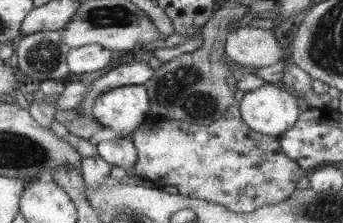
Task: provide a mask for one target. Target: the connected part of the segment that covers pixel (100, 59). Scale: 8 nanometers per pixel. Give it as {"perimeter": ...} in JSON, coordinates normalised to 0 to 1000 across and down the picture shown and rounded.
{"perimeter":[[[257,202],[224,220],[204,220],[192,251],[201,314],[216,336],[248,332],[248,323],[283,323],[294,305],[306,305],[329,256],[344,242],[324,224],[309,224],[286,202]]]}

